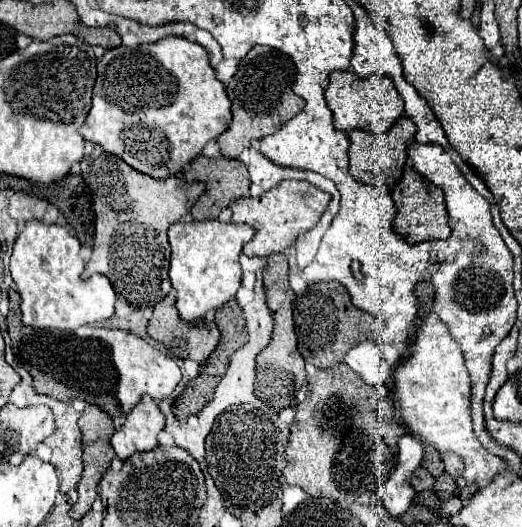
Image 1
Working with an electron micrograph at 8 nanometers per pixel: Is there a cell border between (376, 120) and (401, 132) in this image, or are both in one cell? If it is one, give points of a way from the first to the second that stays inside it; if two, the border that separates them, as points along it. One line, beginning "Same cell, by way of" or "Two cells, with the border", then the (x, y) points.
Two cells, with the border (352, 131), (359, 129), (370, 133), (383, 133), (389, 131), (393, 127), (393, 124), (403, 115)

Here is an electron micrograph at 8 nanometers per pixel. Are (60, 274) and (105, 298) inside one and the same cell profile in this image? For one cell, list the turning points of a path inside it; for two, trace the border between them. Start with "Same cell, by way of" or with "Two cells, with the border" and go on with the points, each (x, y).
Same cell, by way of (81, 291)

